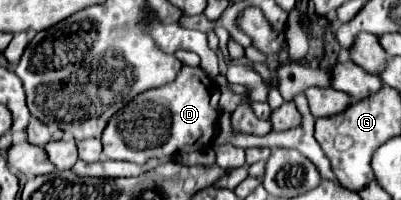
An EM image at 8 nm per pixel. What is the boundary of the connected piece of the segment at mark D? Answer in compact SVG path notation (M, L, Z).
M183 66L173 84L141 92L141 96L135 96L125 108L121 108L121 112L111 116L101 134L103 156L143 166L153 158L205 150L209 148L209 142L213 142L220 116L219 99L220 90L215 80L211 80L201 68Z

